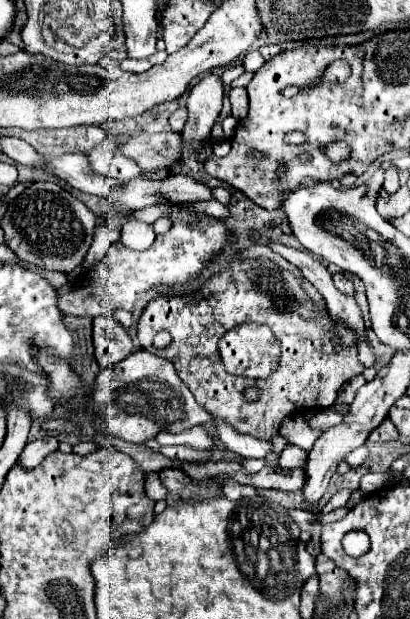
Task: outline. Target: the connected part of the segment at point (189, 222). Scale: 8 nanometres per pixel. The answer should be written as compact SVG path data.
M180 207L170 213L170 219L174 223L172 229L168 233L156 235L152 249L134 253L120 243L112 243L106 257L90 273L86 273L86 277L80 277L68 295L58 297L58 309L62 313L70 313L76 317L112 315L114 309L130 311L136 299L146 289L154 285L172 287L178 281L186 283L190 277L200 273L206 261L228 243L230 235L226 225L214 217Z

